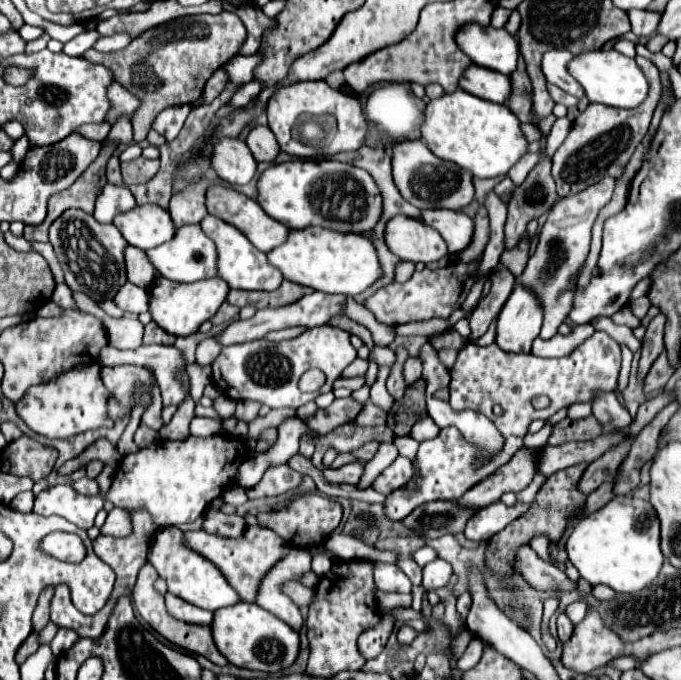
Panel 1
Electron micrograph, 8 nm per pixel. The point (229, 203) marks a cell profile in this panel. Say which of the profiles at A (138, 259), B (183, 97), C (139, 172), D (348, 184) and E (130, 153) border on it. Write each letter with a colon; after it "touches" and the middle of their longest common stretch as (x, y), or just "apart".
A: apart
B: apart
C: apart
D: touches (271, 216)
E: apart

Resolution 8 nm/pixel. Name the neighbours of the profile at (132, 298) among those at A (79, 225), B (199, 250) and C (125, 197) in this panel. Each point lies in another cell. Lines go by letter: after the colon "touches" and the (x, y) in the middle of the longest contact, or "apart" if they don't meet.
A: touches (119, 289)
B: apart
C: apart

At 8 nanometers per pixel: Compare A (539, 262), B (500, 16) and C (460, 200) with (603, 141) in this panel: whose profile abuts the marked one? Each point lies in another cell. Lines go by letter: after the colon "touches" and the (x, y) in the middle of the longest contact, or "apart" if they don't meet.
A: touches (589, 185)
B: apart
C: apart

